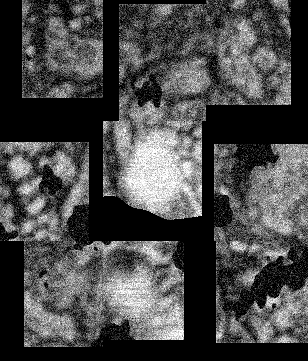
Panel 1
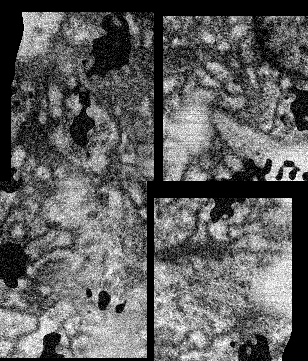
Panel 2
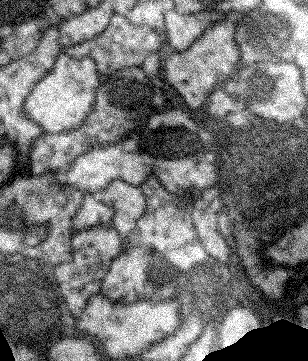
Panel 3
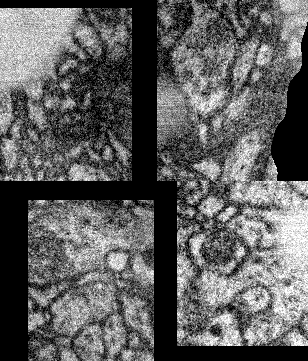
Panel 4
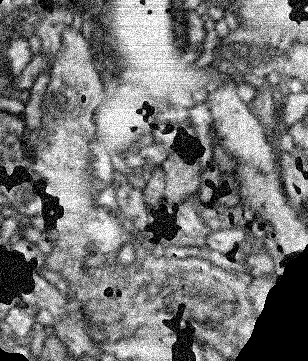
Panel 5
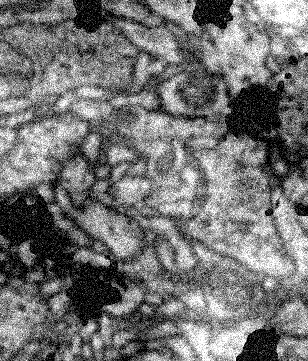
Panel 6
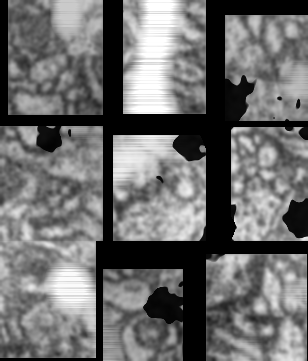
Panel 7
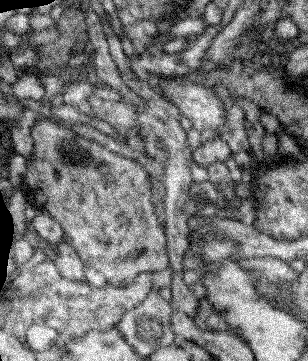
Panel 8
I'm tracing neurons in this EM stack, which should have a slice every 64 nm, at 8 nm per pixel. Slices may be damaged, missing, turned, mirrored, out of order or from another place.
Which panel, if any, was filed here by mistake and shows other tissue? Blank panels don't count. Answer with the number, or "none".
3

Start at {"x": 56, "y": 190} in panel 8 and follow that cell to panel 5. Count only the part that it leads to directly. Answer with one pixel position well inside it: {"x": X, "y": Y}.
{"x": 74, "y": 91}

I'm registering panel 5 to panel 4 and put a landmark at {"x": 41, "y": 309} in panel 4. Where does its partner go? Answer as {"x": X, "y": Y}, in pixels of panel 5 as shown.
{"x": 211, "y": 242}

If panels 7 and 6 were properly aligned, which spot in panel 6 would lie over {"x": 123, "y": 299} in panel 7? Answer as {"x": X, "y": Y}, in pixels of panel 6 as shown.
{"x": 165, "y": 53}

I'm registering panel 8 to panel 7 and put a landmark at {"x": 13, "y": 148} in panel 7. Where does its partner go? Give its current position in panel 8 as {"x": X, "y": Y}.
{"x": 227, "y": 91}

